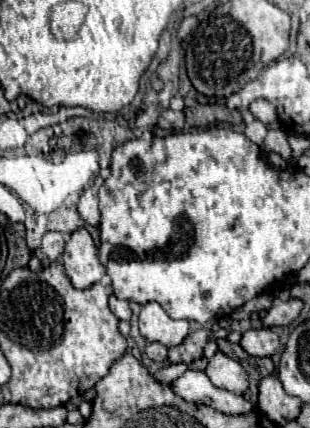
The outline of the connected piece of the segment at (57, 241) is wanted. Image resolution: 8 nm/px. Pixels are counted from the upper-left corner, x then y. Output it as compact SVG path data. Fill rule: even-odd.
M46 232L46 236L42 238L42 246L40 246L40 248L42 248L42 252L44 252L50 260L56 260L56 258L62 256L64 244L66 244L64 234L60 234L60 232Z

